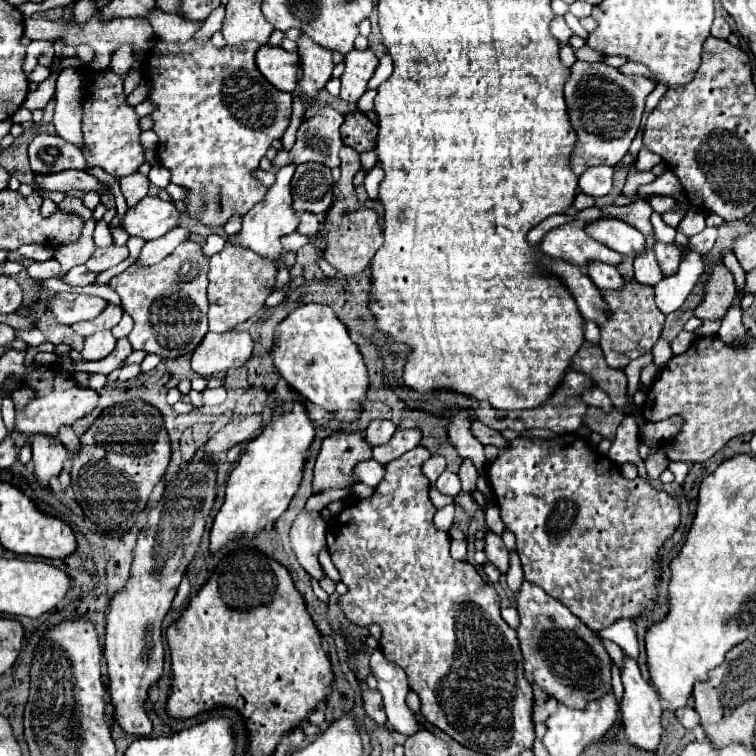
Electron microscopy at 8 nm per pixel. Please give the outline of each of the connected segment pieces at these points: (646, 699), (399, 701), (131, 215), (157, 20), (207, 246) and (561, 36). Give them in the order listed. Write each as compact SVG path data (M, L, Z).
M624 652L624 660L620 666L620 674L622 674L622 684L624 684L624 696L620 702L620 714L622 714L622 722L626 726L626 738L630 744L644 748L644 750L654 750L660 742L660 714L662 714L662 702L658 700L658 694L652 690L652 686L640 676L640 668L636 664L636 660L632 656L628 656Z
M376 648L370 656L370 670L378 680L378 692L384 698L384 710L388 716L388 724L406 736L414 734L418 730L418 718L410 708L406 706L406 694L410 692L406 672L386 660L386 656Z
M144 196L136 208L128 210L122 228L130 236L140 236L144 240L156 240L178 226L180 210L172 200L162 200L158 196Z
M150 10L146 20L150 22L154 34L168 42L186 42L204 26L204 20L190 22L184 18L170 18L162 10Z
M212 234L212 236L208 236L208 238L206 238L206 242L204 242L202 250L206 250L206 254L208 254L208 256L212 256L212 254L220 252L220 250L224 248L224 244L226 244L226 240L224 240L224 238L220 238L218 234Z
M556 16L556 18L550 22L550 32L552 32L552 36L554 36L558 42L562 42L562 44L568 44L568 38L572 36L572 32L570 32L570 28L566 26L566 22L564 22L562 16Z

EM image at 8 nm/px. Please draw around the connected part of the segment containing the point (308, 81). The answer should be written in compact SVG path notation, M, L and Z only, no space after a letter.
M304 32L296 40L298 54L302 60L302 80L300 88L306 92L308 98L316 98L316 94L326 86L332 76L332 50L322 48Z

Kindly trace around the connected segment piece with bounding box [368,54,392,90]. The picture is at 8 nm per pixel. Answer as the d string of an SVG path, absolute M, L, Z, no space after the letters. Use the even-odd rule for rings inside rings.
M384 54L384 56L380 58L380 64L378 64L374 76L372 76L370 82L368 82L368 88L370 88L370 90L372 90L372 88L378 88L390 74L392 74L392 60L390 60L388 54Z

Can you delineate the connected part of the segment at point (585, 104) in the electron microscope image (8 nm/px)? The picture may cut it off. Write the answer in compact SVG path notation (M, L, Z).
M574 62L570 66L570 76L564 84L564 100L570 124L578 136L578 144L570 154L570 168L576 176L580 176L588 166L614 166L624 158L638 134L644 100L652 90L652 80L644 76L624 76L602 62Z

